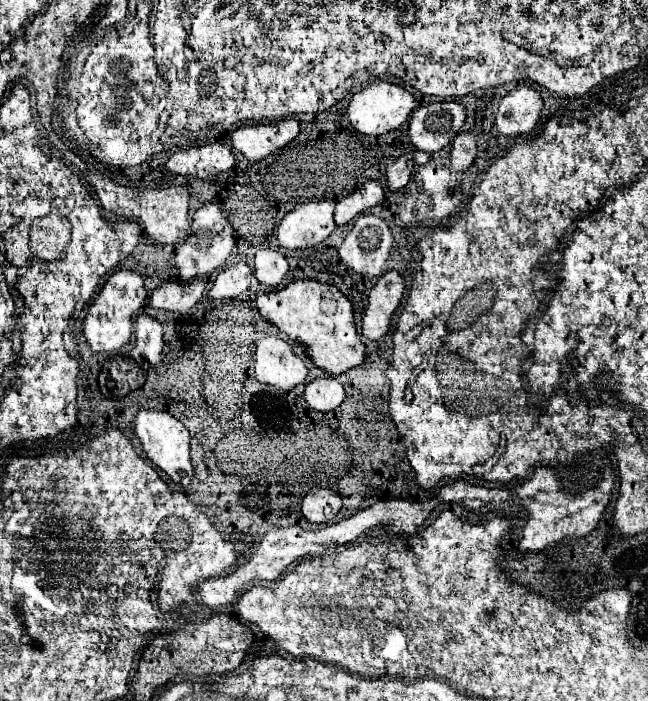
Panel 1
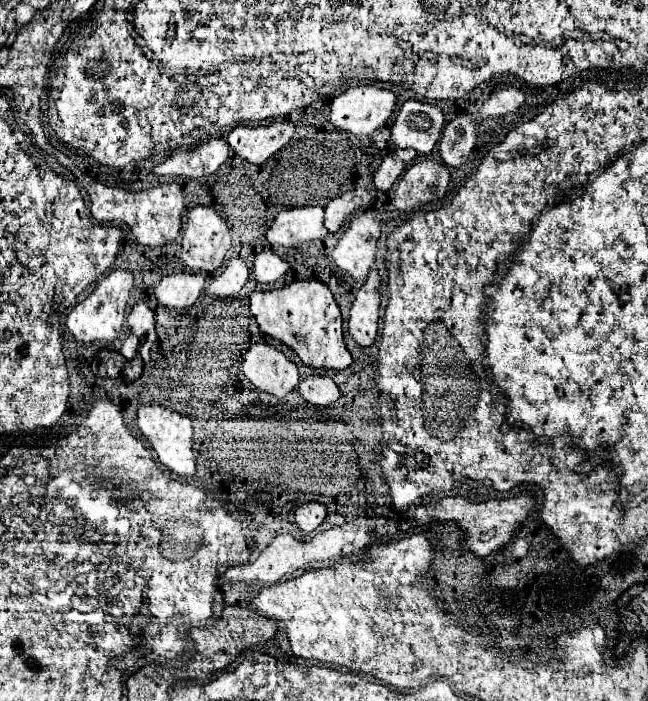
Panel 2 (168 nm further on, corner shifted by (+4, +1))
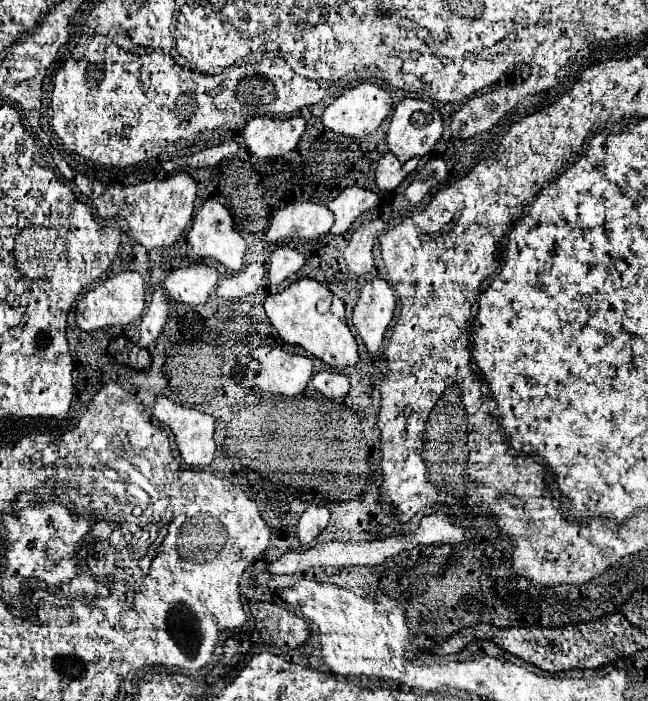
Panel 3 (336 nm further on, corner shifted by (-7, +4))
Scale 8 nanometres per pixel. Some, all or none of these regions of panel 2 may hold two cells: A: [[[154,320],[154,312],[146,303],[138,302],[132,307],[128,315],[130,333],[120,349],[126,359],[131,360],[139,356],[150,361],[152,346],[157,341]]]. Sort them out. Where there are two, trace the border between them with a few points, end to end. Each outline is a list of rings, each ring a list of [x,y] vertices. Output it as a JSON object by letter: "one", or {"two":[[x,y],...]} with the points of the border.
{"A":"one"}

